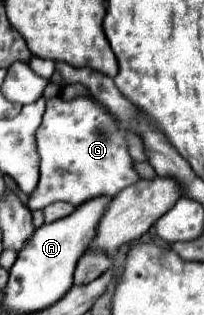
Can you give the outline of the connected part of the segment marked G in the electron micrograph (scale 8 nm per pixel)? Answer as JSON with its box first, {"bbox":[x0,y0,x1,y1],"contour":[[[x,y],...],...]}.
{"bbox":[25,97,139,211],"contour":[[[59,97],[47,99],[43,123],[37,129],[35,139],[41,157],[41,177],[37,189],[25,203],[29,211],[43,209],[55,201],[73,203],[77,207],[99,195],[113,197],[121,189],[139,181],[123,131],[119,131],[117,121],[89,97],[73,101],[63,101]]]}

